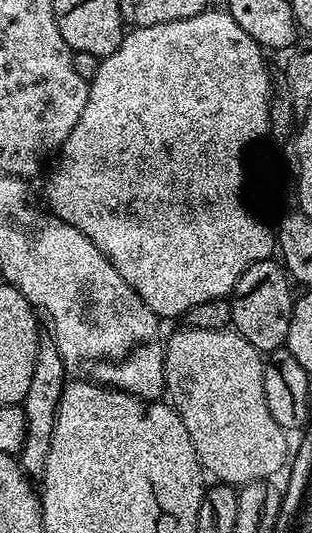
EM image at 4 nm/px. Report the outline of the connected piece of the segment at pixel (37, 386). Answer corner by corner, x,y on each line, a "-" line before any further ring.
47,334
39,341
37,362
33,366
33,378
29,390
22,402
25,414
25,442
17,453
23,473
32,478
41,478
45,474
45,462
49,462
49,446
53,446
53,426
57,422
57,406
61,402
63,387
69,383
65,366
61,362
61,350
57,350
55,337

